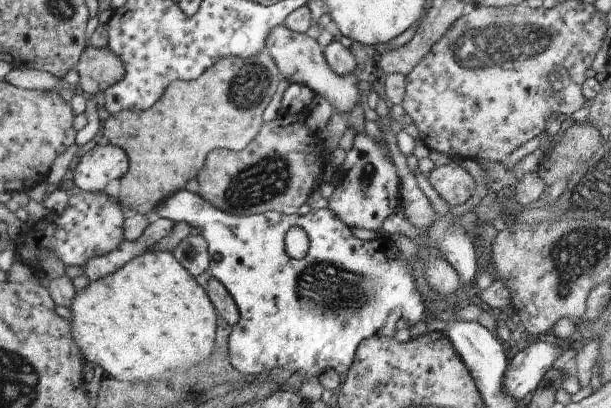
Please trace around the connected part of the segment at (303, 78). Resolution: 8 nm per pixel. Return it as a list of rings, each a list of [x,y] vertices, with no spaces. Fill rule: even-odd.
[[[283,24],[275,27],[275,31],[271,31],[270,42],[267,43],[267,46],[267,51],[278,65],[282,76],[287,80],[311,87],[311,91],[315,91],[315,95],[326,99],[331,106],[335,105],[338,111],[349,113],[350,109],[353,109],[357,102],[359,103],[357,77],[354,73],[349,73],[349,75],[337,73],[325,57],[325,47],[317,43],[314,34],[295,33]]]

